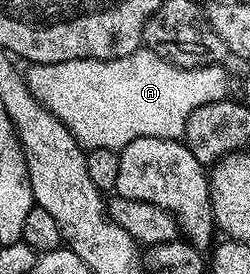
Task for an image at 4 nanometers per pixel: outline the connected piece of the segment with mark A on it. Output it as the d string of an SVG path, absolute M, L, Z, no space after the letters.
M141 46L125 58L32 65L25 83L84 149L118 151L139 137L180 139L193 110L228 97L229 76L223 67L217 63L183 68Z

